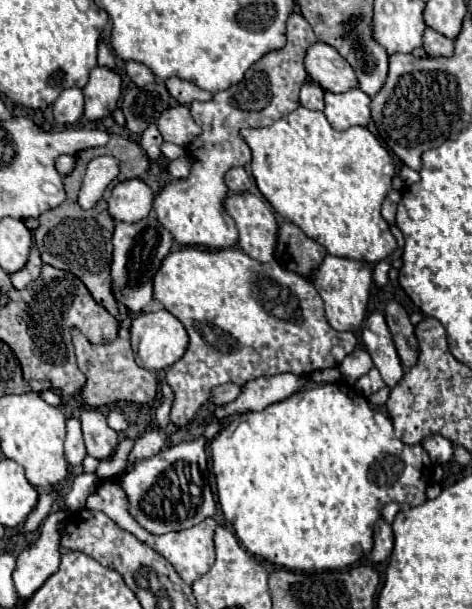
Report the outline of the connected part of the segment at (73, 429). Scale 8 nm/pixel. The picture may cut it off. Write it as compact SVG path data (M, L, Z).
M67 419L67 439L65 439L65 459L69 465L77 467L83 463L87 451L83 445L83 435L81 435L81 425L79 419Z

